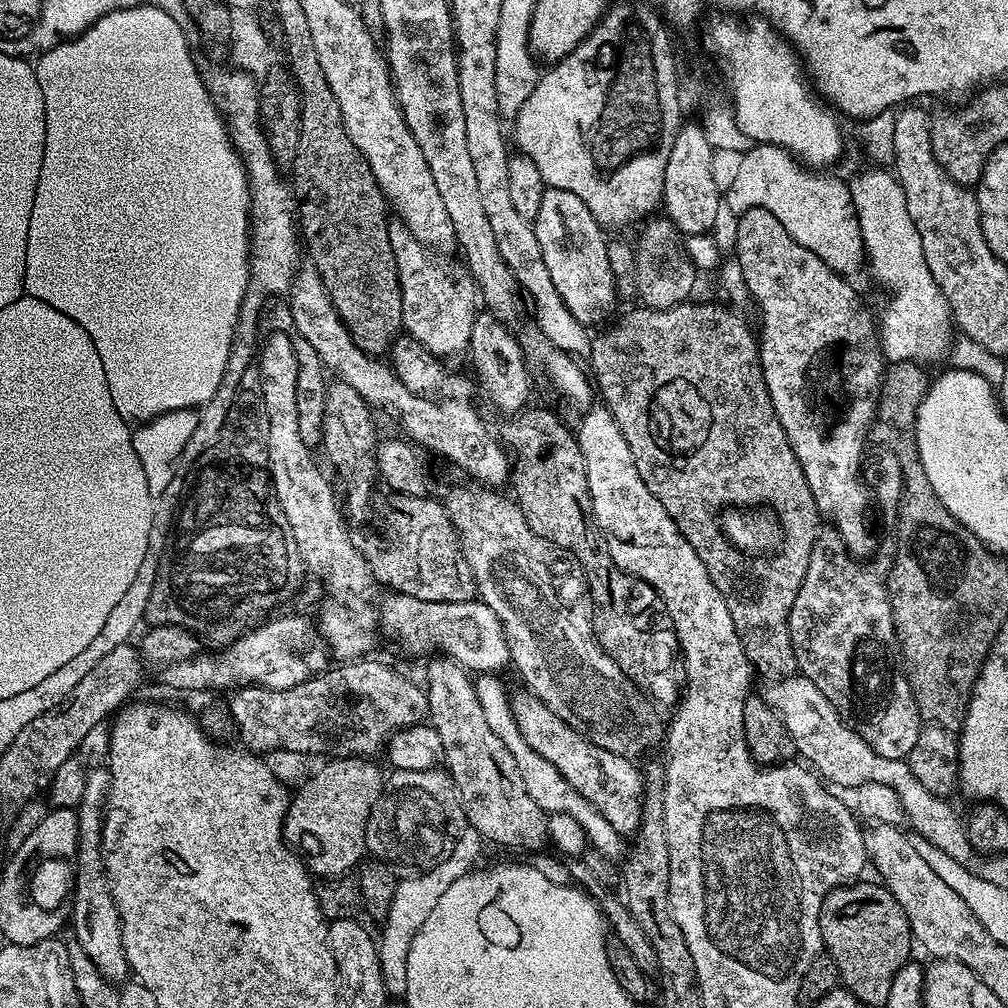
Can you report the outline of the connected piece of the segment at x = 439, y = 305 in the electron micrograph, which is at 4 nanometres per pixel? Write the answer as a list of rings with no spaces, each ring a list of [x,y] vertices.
[[[399,218],[389,219],[390,250],[394,250],[394,266],[398,266],[398,282],[402,290],[402,328],[409,336],[413,336],[430,354],[439,356],[441,361],[449,362],[455,356],[464,356],[470,342],[470,330],[474,330],[474,318],[478,311],[478,289],[475,280],[459,263],[451,264],[443,260],[443,255],[427,248],[410,232]]]

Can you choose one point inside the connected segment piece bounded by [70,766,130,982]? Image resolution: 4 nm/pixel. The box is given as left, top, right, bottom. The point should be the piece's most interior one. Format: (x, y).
(95, 919)

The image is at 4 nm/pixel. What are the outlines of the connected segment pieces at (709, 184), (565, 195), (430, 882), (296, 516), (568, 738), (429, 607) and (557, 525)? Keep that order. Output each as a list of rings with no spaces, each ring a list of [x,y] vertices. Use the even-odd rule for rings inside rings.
[[[684,126],[676,133],[670,158],[666,162],[662,208],[668,219],[685,237],[703,232],[711,233],[714,226],[714,218],[722,201],[722,188],[716,185],[716,176],[712,173],[714,171],[713,151],[700,126],[694,126],[694,128]]]
[[[545,187],[534,227],[538,246],[542,250],[542,262],[546,262],[546,270],[550,270],[554,290],[558,290],[562,302],[566,302],[566,310],[570,310],[576,321],[585,326],[596,324],[599,320],[607,321],[609,319],[607,316],[611,314],[616,300],[618,301],[618,293],[610,270],[605,229],[601,228],[597,220],[592,217],[590,210],[586,210],[586,202],[582,202],[582,198],[578,198],[578,194],[570,190]]]
[[[467,827],[458,838],[458,842],[454,842],[454,850],[450,850],[450,854],[447,858],[442,858],[438,866],[429,868],[426,872],[409,875],[412,876],[409,880],[401,879],[397,883],[394,902],[390,902],[390,914],[382,922],[382,936],[379,936],[377,945],[384,988],[391,997],[402,998],[406,992],[406,974],[409,972],[406,961],[415,934],[418,934],[426,918],[430,918],[430,910],[434,910],[438,898],[442,898],[442,894],[450,890],[455,880],[477,867],[476,859],[480,856],[480,844],[482,845],[482,837],[478,830]]]
[[[273,330],[268,336],[268,341],[266,339],[263,341],[258,352],[262,394],[266,398],[266,414],[270,422],[269,469],[272,472],[272,484],[276,488],[276,497],[282,506],[282,514],[288,525],[292,527],[301,556],[308,562],[321,560],[322,563],[328,564],[329,590],[364,592],[374,584],[368,572],[367,562],[353,544],[350,532],[343,528],[345,517],[342,515],[333,481],[331,479],[328,481],[320,473],[320,468],[312,457],[313,449],[308,448],[299,437],[295,386],[298,373],[297,361],[300,356],[292,338],[289,333]]]
[[[524,694],[521,700],[512,700],[512,713],[522,730],[522,736],[546,762],[550,762],[578,790],[578,794],[586,798],[606,818],[610,826],[625,838],[633,837],[641,820],[641,802],[644,792],[644,776],[636,768],[636,764],[621,755],[608,750],[599,750],[580,732],[576,732],[546,702],[542,702],[531,694]]]
[[[404,595],[386,596],[388,597],[380,608],[380,624],[384,627],[385,634],[390,639],[397,640],[406,651],[413,652],[416,656],[422,655],[423,652],[449,656],[451,660],[458,661],[472,674],[496,674],[501,671],[499,668],[509,667],[510,653],[504,627],[498,614],[494,614],[494,610],[490,610],[490,606],[486,606],[483,600],[475,598],[470,601],[426,602]]]
[[[525,407],[523,410],[509,415],[508,420],[501,428],[498,428],[498,437],[501,444],[509,453],[514,454],[514,464],[520,467],[520,477],[516,484],[520,488],[528,488],[532,496],[522,500],[524,515],[528,518],[528,523],[535,527],[539,536],[545,536],[552,541],[557,548],[567,548],[576,552],[578,546],[582,546],[590,534],[589,529],[579,528],[576,525],[577,514],[580,514],[580,498],[588,498],[588,479],[580,477],[580,467],[584,465],[584,456],[580,453],[580,447],[576,442],[576,437],[571,431],[568,432],[560,425],[560,420],[548,408]]]

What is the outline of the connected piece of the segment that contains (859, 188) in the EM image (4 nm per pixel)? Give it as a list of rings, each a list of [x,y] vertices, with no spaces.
[[[871,167],[849,179],[847,186],[861,227],[867,267],[872,267],[873,278],[892,295],[884,317],[881,315],[878,320],[880,343],[889,361],[911,360],[913,364],[928,366],[931,360],[949,355],[954,339],[952,307],[938,282],[934,282],[930,266],[926,266],[922,238],[910,218],[910,210],[906,210],[906,194],[899,180],[887,167]]]

